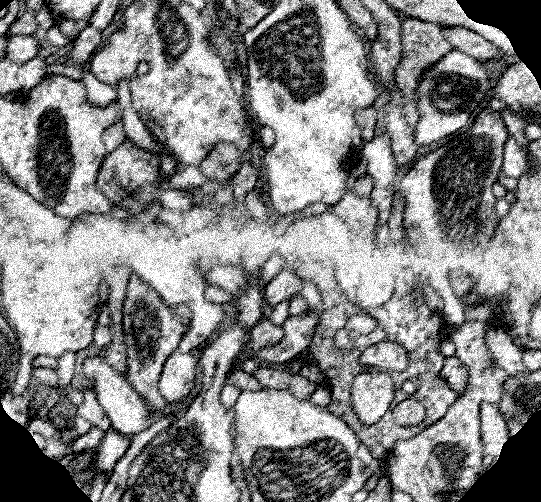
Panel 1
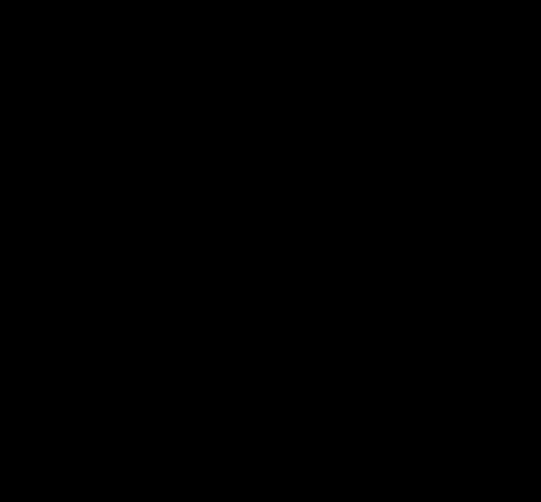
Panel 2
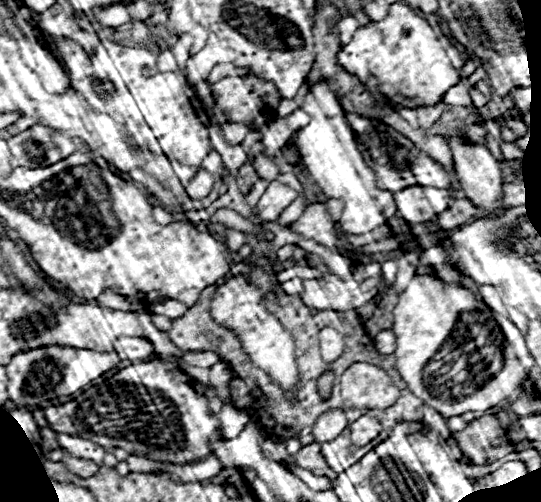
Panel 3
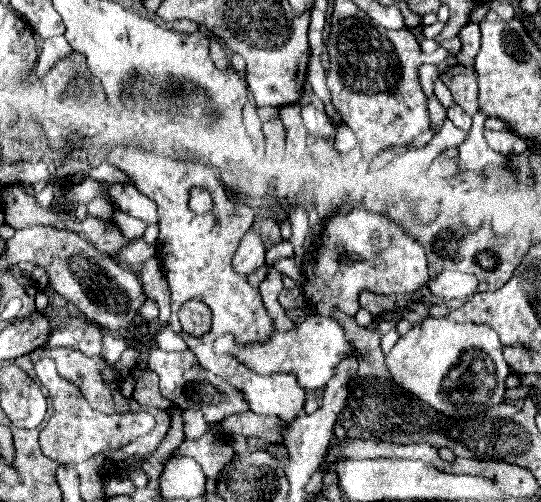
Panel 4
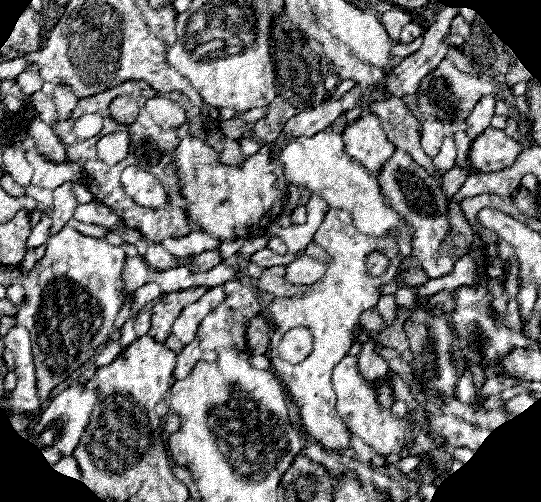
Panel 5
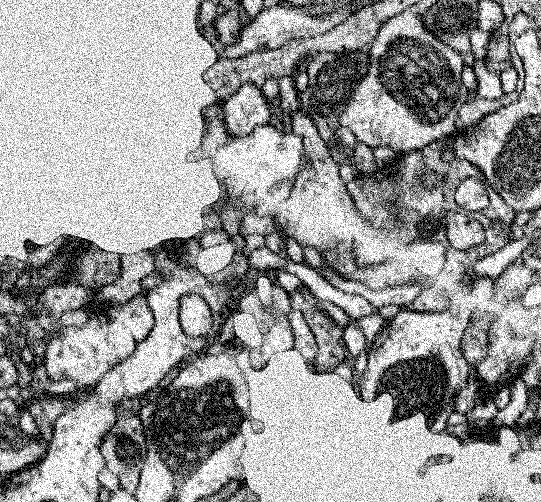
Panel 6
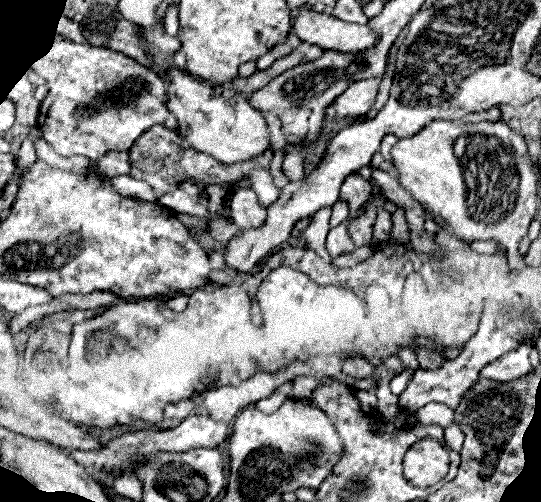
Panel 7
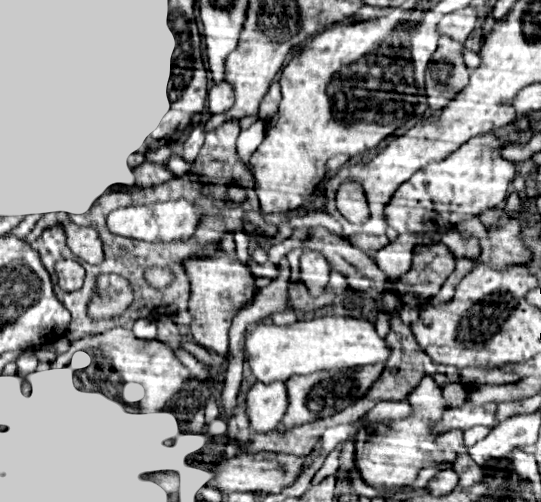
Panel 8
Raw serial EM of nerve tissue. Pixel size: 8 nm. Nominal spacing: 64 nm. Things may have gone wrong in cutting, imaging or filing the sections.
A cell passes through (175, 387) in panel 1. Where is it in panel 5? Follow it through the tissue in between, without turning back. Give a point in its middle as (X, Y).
(365, 140)

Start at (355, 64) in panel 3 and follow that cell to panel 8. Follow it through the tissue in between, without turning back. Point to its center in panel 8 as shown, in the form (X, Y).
(388, 455)

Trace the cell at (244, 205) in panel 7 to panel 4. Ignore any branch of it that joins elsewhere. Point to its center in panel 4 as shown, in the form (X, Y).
(251, 255)

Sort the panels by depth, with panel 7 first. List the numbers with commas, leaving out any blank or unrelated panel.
7, 1, 3, 8, 6, 5, 4

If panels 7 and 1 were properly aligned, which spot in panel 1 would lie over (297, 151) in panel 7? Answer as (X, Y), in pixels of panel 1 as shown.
(200, 305)

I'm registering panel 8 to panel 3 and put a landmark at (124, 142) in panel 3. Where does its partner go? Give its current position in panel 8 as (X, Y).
(422, 152)

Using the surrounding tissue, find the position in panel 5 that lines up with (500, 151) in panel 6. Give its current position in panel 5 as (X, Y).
(120, 57)

